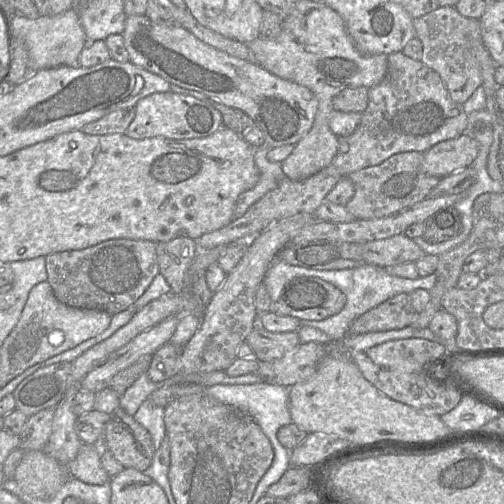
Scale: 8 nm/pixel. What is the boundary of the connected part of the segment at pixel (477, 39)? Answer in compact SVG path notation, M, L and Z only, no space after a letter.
M439 6L419 18L414 18L413 26L416 37L423 46L420 61L439 74L451 99L463 105L482 84L477 62L477 47L484 46L479 19L462 16L454 6Z

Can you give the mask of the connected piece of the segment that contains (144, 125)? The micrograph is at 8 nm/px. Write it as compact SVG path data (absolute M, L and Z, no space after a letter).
M173 92L153 93L135 105L135 117L125 134L133 139L164 137L168 139L194 139L207 137L223 127L221 113L210 104L192 96Z

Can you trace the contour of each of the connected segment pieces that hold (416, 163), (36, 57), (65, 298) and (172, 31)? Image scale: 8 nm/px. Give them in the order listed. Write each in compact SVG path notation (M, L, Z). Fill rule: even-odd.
M402 152L392 155L382 163L350 173L355 188L351 200L345 205L357 219L379 219L410 207L427 197L440 178L427 175L422 170L423 153Z
M72 8L55 16L27 18L12 15L10 36L21 39L25 44L29 55L29 74L42 69L78 65L80 53L88 41L78 15Z
M111 239L81 250L52 253L45 256L47 282L61 303L74 308L105 311L113 315L132 306L159 273L156 246L157 243L148 240Z
M147 15L127 16L125 29L121 35L131 63L159 75L172 85L201 92L228 107L243 111L253 120L254 125L261 129L264 135L264 144L262 146L267 149L283 145L295 145L312 128L318 109L318 100L307 87L273 75L258 64L250 63L220 51L202 42L179 25L156 24Z

